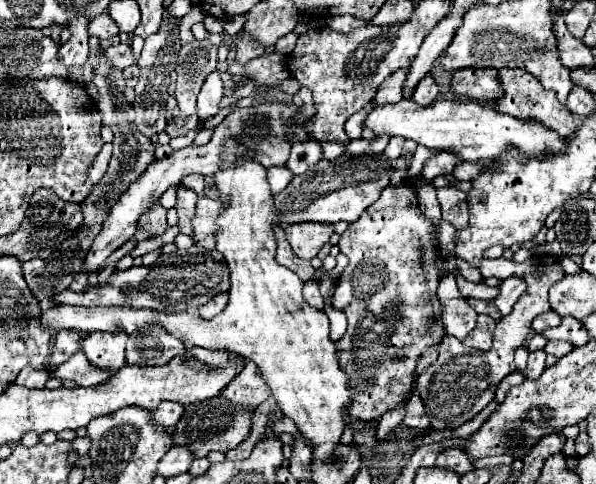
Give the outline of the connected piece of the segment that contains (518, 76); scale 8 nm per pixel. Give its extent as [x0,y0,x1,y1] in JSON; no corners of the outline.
[498,67,576,137]

